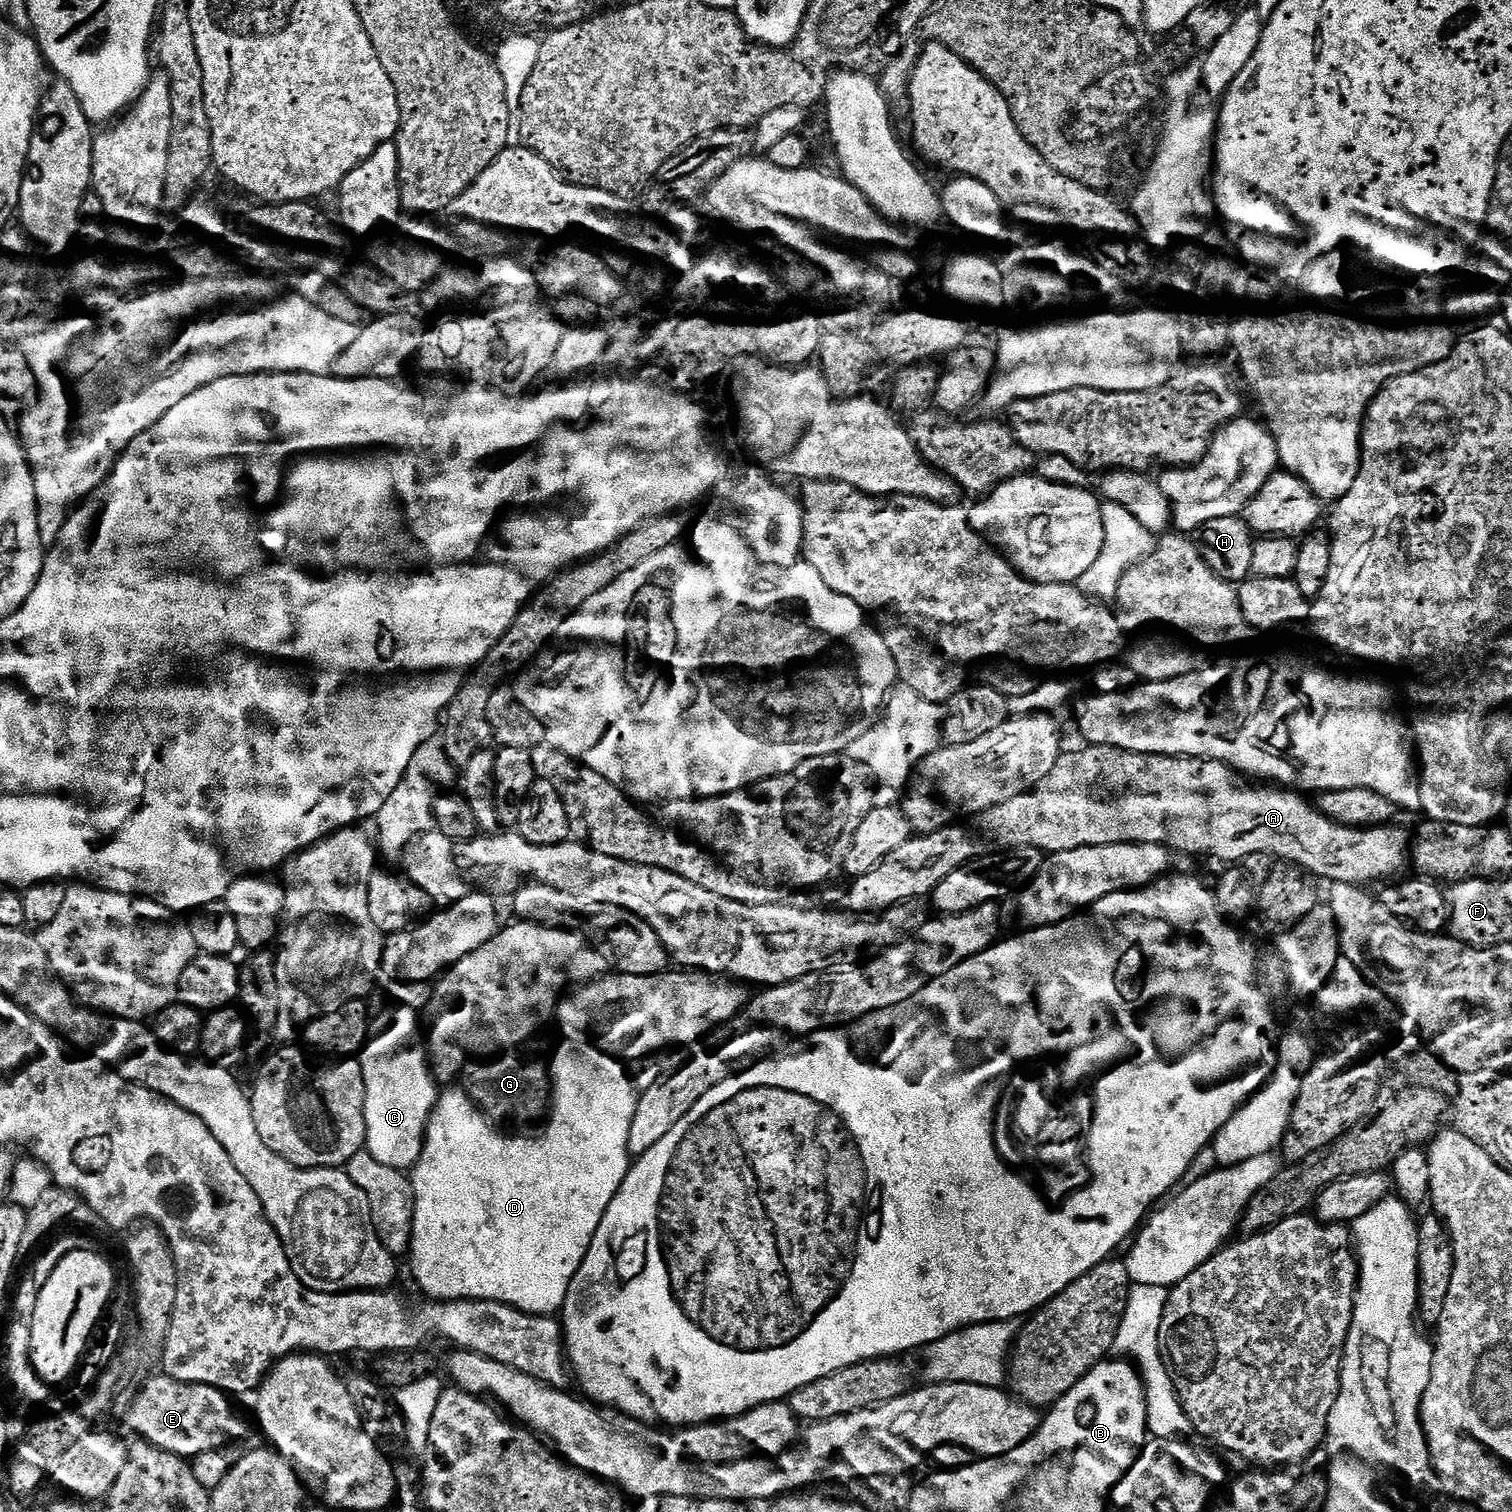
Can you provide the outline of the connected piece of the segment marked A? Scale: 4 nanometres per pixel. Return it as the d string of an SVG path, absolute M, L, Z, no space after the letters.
M1093 744L1083 747L1084 748L1078 749L1077 752L1065 751L1058 758L1058 762L1054 762L1054 770L1050 770L1050 774L1046 774L1046 778L1042 778L1042 782L1038 782L1034 787L1028 789L1028 791L1018 794L1018 798L1010 798L1010 802L1002 802L990 810L980 812L977 816L965 819L963 822L946 826L942 830L913 835L912 839L904 842L902 846L898 846L898 850L894 850L893 853L889 854L882 863L874 866L874 870L870 870L870 874L855 877L855 879L849 883L852 885L844 892L843 911L848 914L879 914L890 910L895 904L920 902L923 896L924 899L931 897L932 892L938 886L938 882L943 882L948 875L954 874L954 870L962 870L962 866L966 866L972 860L977 860L979 856L992 856L996 852L1010 852L1014 848L1036 848L1039 852L1051 854L1061 852L1062 850L1078 850L1082 846L1162 844L1165 848L1176 854L1179 854L1179 852L1189 852L1192 856L1213 856L1216 860L1244 860L1247 856L1260 856L1263 852L1269 852L1270 855L1277 856L1275 858L1277 861L1285 864L1296 864L1301 870L1308 873L1309 876L1315 878L1317 881L1328 880L1327 883L1329 885L1354 884L1357 886L1372 886L1368 884L1376 883L1376 885L1379 885L1381 882L1388 882L1393 878L1399 877L1401 875L1399 872L1402 871L1404 867L1406 869L1409 867L1409 829L1407 832L1404 828L1396 828L1397 826L1381 826L1378 828L1351 828L1350 826L1342 826L1338 822L1326 818L1326 814L1322 814L1316 809L1315 803L1313 803L1311 799L1307 800L1307 798L1304 797L1307 795L1301 794L1296 790L1289 790L1284 786L1265 786L1260 782L1249 782L1241 773L1237 772L1235 768L1229 768L1228 765L1223 764L1221 760L1201 760L1199 756L1151 756L1150 754L1142 754L1141 752L1127 752L1121 748L1107 748L1105 744Z

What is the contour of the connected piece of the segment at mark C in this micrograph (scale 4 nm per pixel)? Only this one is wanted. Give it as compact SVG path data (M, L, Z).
M388 1006L381 1016L371 1021L368 1030L368 1041L364 1043L364 1051L359 1053L358 1056L360 1065L362 1066L362 1078L366 1082L366 1150L370 1154L374 1154L374 1158L378 1158L378 1162L383 1162L385 1166L390 1166L394 1170L403 1173L407 1173L409 1170L416 1167L418 1158L424 1149L424 1135L428 1129L428 1119L438 1099L438 1085L436 1081L432 1079L432 1069L428 1063L426 1044L422 1039L422 1024L420 1028L420 1020L418 1017L420 1017L418 1012L412 1008Z

